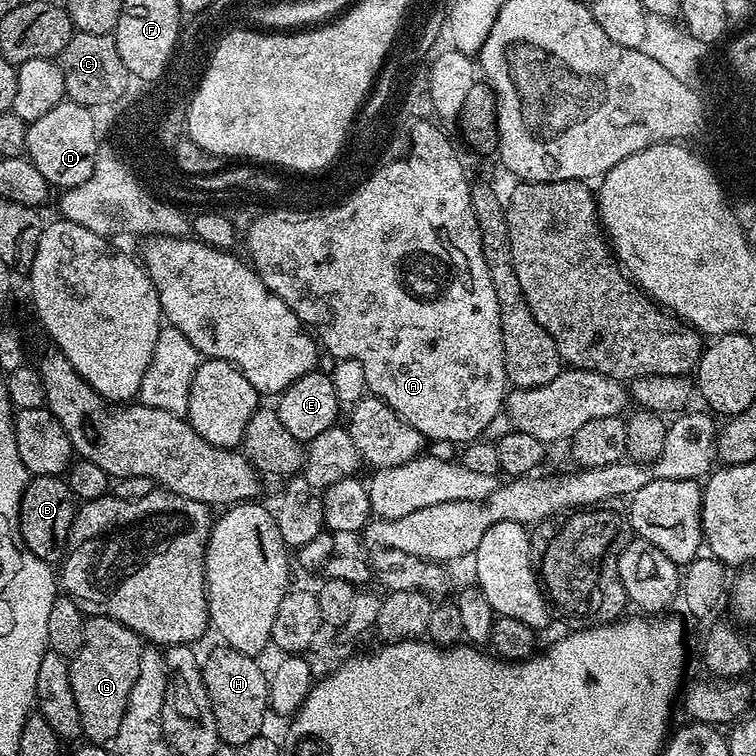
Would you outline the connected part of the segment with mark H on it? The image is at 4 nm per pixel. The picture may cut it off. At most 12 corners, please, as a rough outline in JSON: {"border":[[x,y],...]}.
{"border":[[220,646],[202,664],[225,745],[265,731],[269,673]]}

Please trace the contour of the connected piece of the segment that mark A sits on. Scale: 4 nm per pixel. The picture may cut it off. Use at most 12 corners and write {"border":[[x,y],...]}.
{"border":[[466,166],[264,210],[250,263],[429,441],[510,385]]}

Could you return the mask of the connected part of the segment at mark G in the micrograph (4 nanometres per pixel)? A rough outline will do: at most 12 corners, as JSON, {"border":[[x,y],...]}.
{"border":[[109,616],[84,622],[70,690],[83,739],[122,726],[145,650]]}

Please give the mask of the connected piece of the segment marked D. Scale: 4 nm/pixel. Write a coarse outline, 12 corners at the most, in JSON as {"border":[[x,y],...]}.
{"border":[[79,104],[31,121],[26,156],[53,189],[95,169],[92,121]]}

